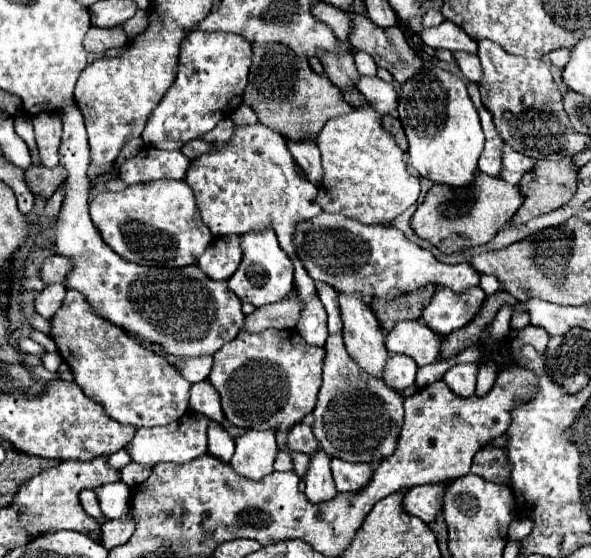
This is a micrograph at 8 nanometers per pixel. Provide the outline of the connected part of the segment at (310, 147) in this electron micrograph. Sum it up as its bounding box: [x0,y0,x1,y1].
[287,139,323,183]

